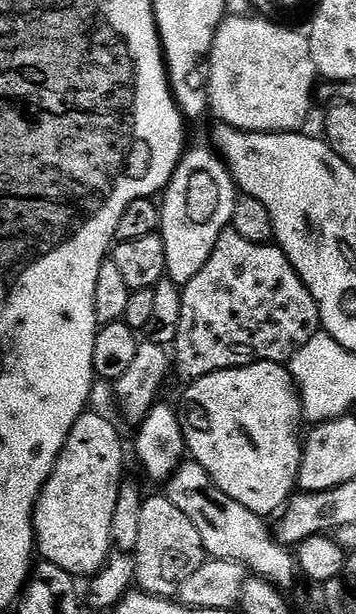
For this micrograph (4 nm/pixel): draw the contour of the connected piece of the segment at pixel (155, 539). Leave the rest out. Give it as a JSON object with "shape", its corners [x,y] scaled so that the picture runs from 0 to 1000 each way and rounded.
{"shape":[[[466,806],[447,809],[416,808],[396,826],[396,853],[385,871],[385,891],[374,902],[379,909],[379,953],[404,966],[427,966],[435,972],[489,974],[503,958],[565,923],[576,912],[565,871],[553,871],[553,858]]]}

